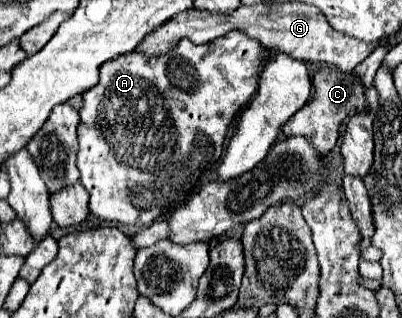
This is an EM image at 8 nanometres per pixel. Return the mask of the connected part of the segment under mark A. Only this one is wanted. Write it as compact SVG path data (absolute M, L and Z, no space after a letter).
M234 30L204 46L182 38L160 58L144 58L144 54L136 54L134 50L112 62L104 62L100 66L100 82L82 94L78 126L80 152L76 164L80 182L90 194L90 214L104 222L150 226L166 208L186 196L186 186L190 196L198 178L222 156L232 120L256 92L264 52L258 40Z

